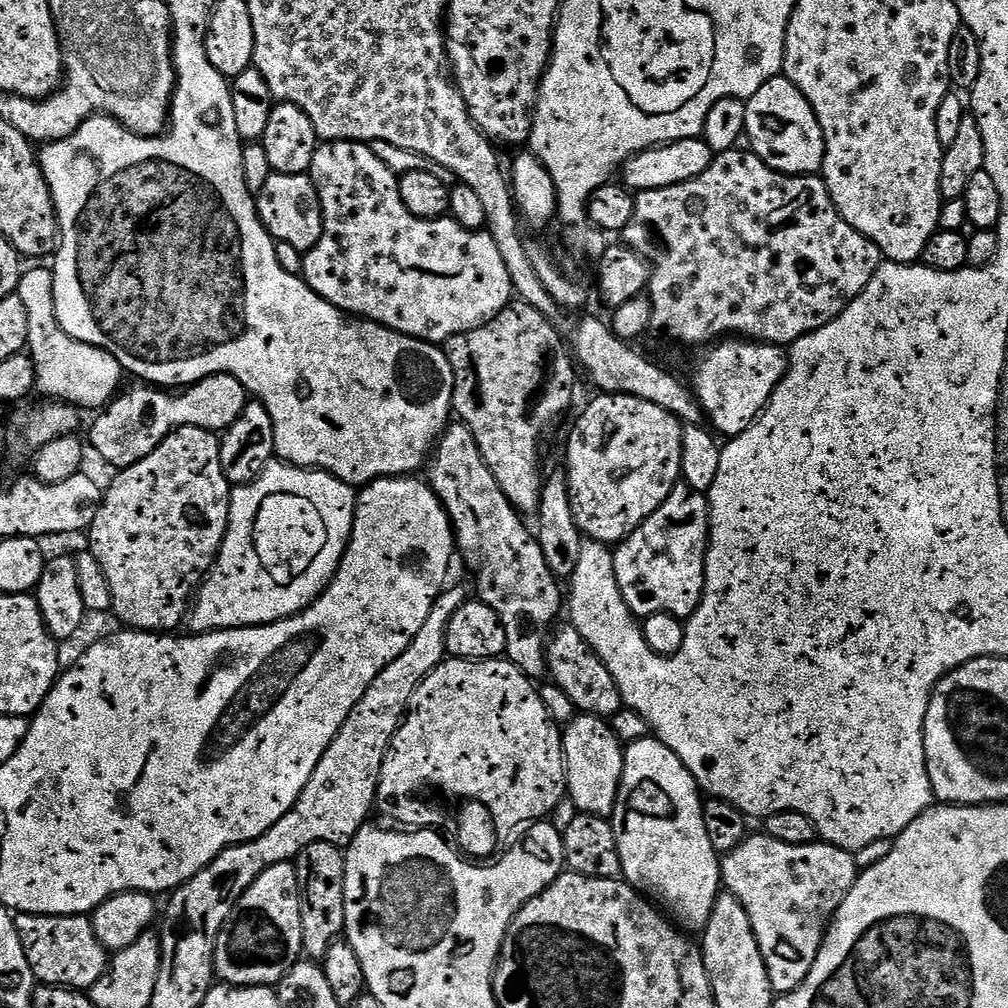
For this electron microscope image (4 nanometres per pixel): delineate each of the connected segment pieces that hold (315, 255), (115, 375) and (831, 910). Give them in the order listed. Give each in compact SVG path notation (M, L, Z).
M334 140L324 142L317 147L313 154L310 175L314 186L318 190L318 198L324 215L324 229L318 246L314 246L303 257L302 279L312 287L326 302L330 302L341 312L353 317L371 320L374 324L380 324L383 328L393 328L395 332L401 332L403 336L413 336L416 340L429 342L443 342L452 336L463 332L469 332L475 328L481 328L488 321L493 320L499 312L513 303L514 293L510 274L506 270L506 262L502 262L502 254L498 254L498 246L494 238L487 230L473 230L463 228L457 220L441 218L438 220L423 220L410 210L402 202L400 193L400 181L397 173L390 171L387 166L372 153L371 147L364 142L350 140Z
M32 268L20 277L18 294L22 298L22 306L26 306L26 322L28 323L28 347L34 366L36 367L36 388L44 391L48 398L75 406L77 409L96 408L100 410L105 407L117 395L116 387L120 384L122 369L110 353L101 348L90 346L81 340L75 340L62 326L56 317L54 306L54 286L52 285L53 273L44 268Z
M763 834L749 835L743 844L723 857L723 887L736 895L750 918L750 926L754 930L760 953L766 962L773 993L793 992L810 974L820 943L824 941L824 934L828 931L838 906L842 906L846 894L854 886L858 875L856 860L857 857L853 853L833 844L817 842L790 846L786 842L778 842Z

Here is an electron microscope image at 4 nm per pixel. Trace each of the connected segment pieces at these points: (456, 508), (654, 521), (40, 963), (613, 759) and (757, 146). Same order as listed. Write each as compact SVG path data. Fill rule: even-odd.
M449 423L434 449L431 464L427 483L440 497L454 525L454 544L459 555L464 555L469 570L476 575L475 595L498 614L506 630L506 659L529 678L547 677L548 641L560 608L562 612L562 596L560 600L561 585L550 566L546 566L539 539L528 533L521 513L502 494L467 424Z
M677 483L672 492L643 522L615 549L616 557L611 557L610 572L616 582L616 590L622 594L624 604L633 617L643 618L650 614L665 612L671 616L687 618L696 613L696 607L704 597L704 567L708 553L707 495L694 490L689 484Z
M20 914L15 917L16 929L30 962L30 970L41 985L73 990L91 990L108 969L110 953L98 942L91 919L82 916L33 916Z
M577 715L571 724L563 729L564 771L566 773L566 796L574 802L577 813L589 816L611 817L620 793L620 779L624 773L624 748L618 737L612 733L607 719L599 716Z
M783 76L774 77L746 101L746 140L766 166L788 176L811 176L824 166L824 135L808 99Z

